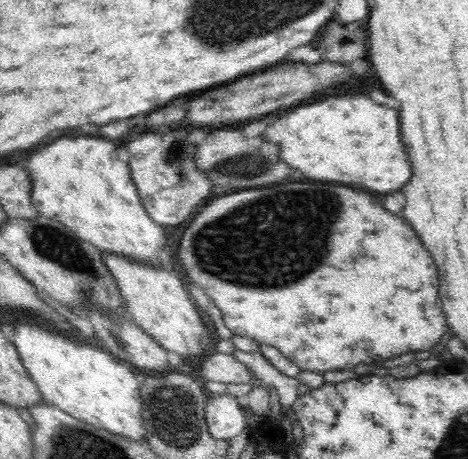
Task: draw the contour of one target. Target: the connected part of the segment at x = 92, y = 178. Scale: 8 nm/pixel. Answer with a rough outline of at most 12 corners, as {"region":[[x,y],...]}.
{"region":[[64,136],[26,170],[32,205],[101,252],[160,265],[164,228],[122,150]]}

